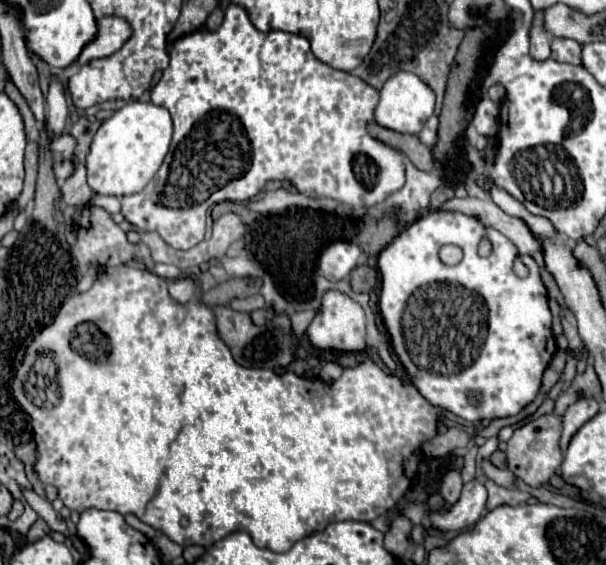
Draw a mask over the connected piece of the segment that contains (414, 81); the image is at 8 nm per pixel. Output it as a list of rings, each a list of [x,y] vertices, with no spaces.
[[[399,70],[381,88],[381,100],[375,108],[375,122],[405,134],[417,134],[435,110],[435,92],[413,72]]]

